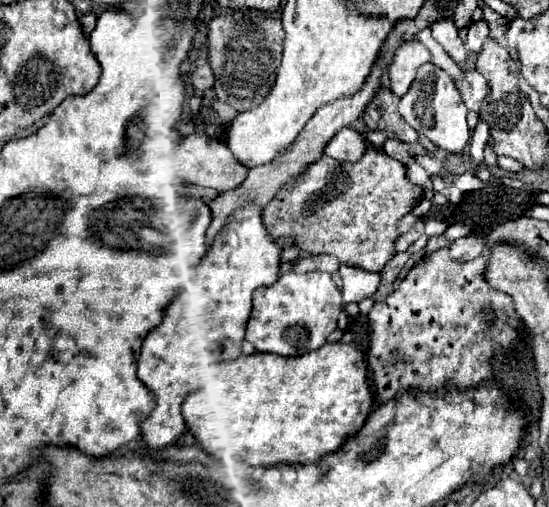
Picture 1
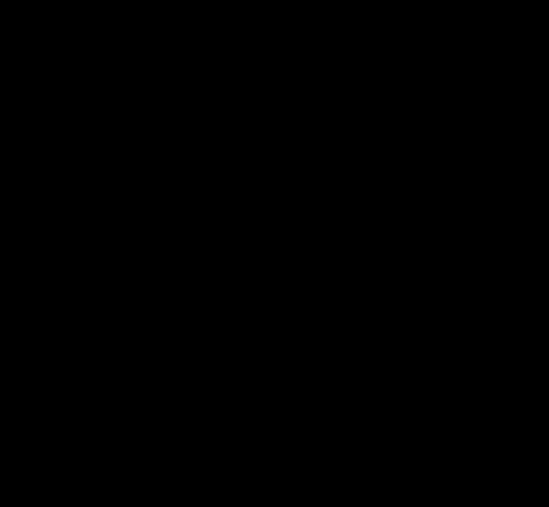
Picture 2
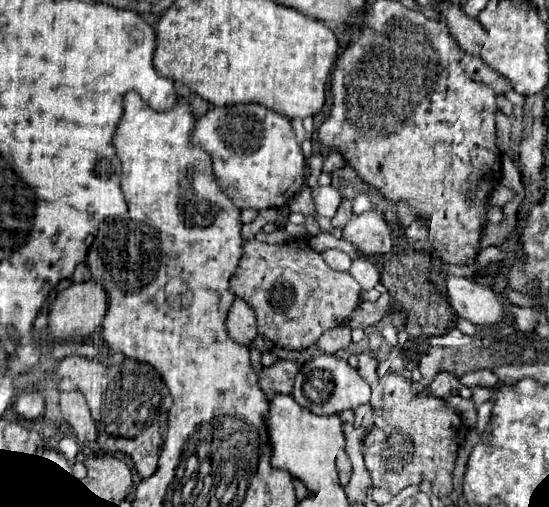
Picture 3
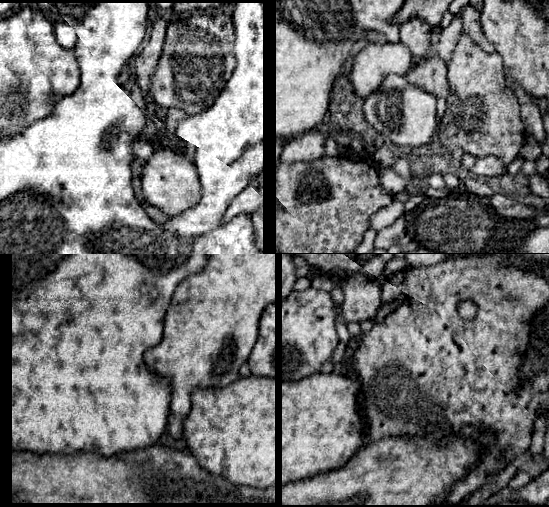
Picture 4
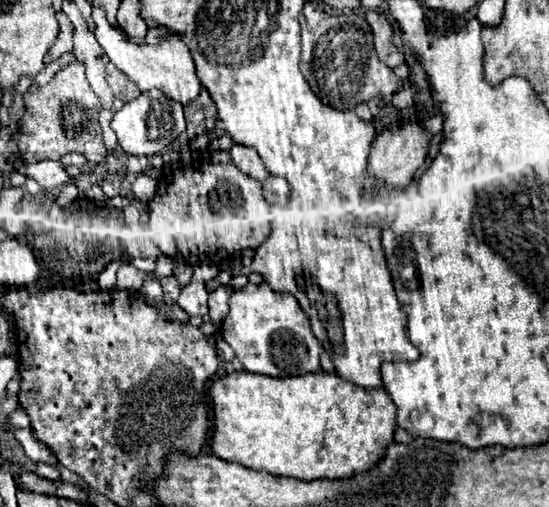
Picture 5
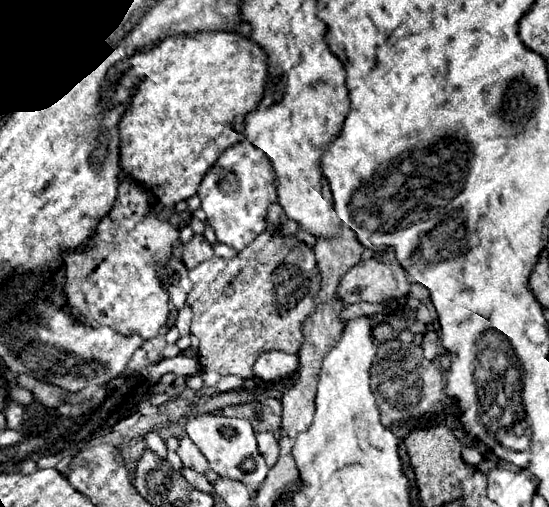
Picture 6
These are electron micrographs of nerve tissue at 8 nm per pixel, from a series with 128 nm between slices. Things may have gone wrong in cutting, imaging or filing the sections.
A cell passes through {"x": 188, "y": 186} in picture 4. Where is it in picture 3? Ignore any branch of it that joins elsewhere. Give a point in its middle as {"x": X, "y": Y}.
{"x": 78, "y": 310}

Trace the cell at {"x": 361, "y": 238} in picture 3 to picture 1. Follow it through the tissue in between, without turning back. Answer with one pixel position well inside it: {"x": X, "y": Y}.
{"x": 465, "y": 249}

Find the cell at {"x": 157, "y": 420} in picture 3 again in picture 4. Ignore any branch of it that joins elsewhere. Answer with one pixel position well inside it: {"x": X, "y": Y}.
{"x": 198, "y": 59}

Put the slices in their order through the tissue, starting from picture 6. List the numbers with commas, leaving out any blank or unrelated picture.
6, 1, 4, 5, 3

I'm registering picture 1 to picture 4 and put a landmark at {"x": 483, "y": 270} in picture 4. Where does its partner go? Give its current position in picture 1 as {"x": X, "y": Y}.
{"x": 504, "y": 269}

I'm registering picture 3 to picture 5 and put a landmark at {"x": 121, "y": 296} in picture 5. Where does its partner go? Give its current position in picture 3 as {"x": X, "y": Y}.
{"x": 395, "y": 226}

